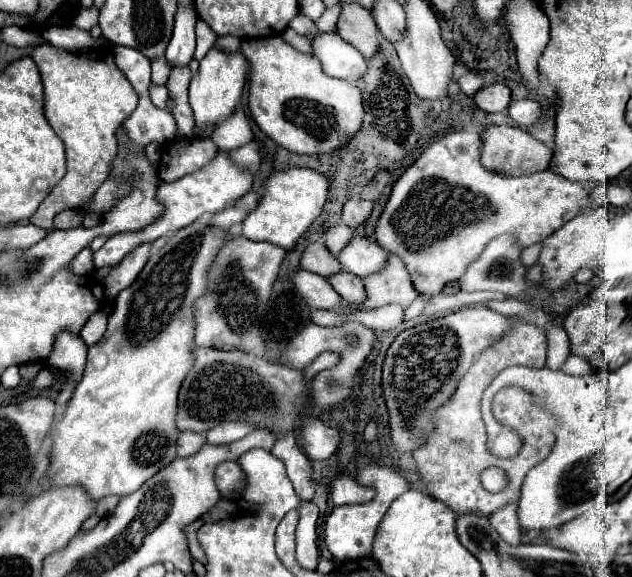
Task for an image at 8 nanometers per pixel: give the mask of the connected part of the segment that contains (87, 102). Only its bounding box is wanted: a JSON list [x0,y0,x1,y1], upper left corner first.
[31,44,137,230]

